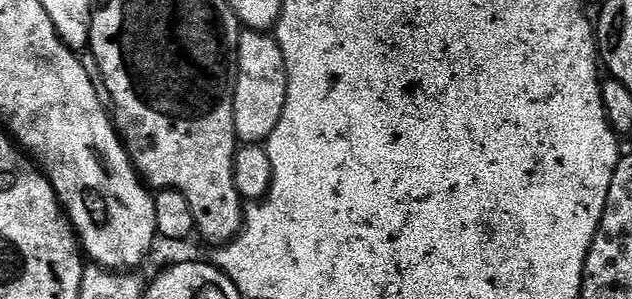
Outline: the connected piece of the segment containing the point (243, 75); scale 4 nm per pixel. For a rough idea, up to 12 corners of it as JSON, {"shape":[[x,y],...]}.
{"shape":[[268,31],[236,52],[234,127],[264,143],[282,119],[288,72]]}

